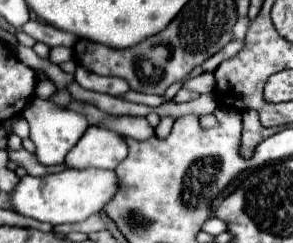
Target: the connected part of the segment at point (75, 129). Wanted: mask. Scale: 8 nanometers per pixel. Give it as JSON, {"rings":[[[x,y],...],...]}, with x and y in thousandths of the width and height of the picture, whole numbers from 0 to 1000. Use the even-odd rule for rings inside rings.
{"rings":[[[119,399],[78,457],[78,481],[99,498],[106,523],[106,572],[119,588],[119,646],[140,679],[208,679],[222,663],[222,638],[256,605],[256,588],[283,564],[283,547],[304,523],[304,498],[222,440],[201,440],[174,416],[147,416]]]}

